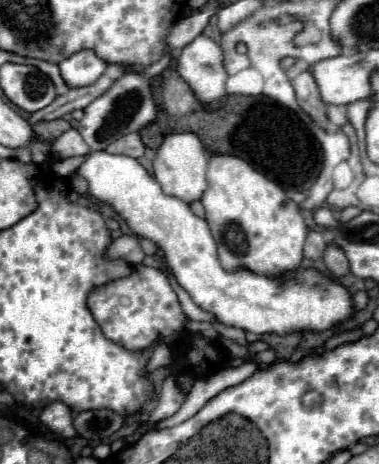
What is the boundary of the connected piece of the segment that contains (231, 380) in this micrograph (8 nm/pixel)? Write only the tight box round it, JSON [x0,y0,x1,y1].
[156,362,260,428]

